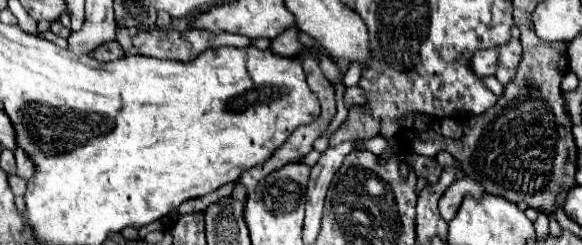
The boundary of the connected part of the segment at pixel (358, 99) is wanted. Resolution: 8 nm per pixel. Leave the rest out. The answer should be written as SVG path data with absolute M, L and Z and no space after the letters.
M352 86L352 88L348 88L346 90L346 94L344 94L344 102L346 102L346 108L350 108L352 104L366 104L366 94L364 94L364 90L360 88L360 86Z

